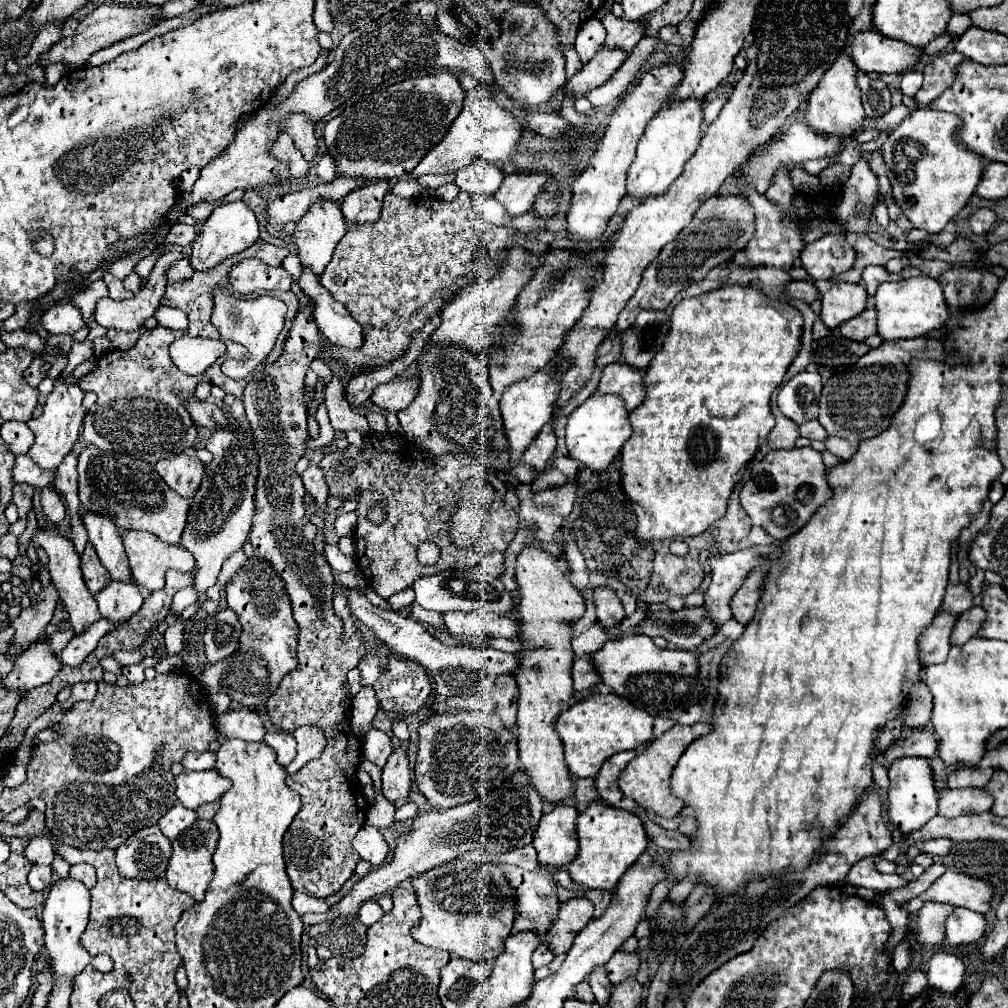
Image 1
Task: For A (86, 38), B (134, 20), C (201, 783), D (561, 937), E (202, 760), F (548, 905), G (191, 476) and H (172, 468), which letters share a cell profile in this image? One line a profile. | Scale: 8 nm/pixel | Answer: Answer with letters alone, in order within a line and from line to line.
A B
C
D
E
F
G H

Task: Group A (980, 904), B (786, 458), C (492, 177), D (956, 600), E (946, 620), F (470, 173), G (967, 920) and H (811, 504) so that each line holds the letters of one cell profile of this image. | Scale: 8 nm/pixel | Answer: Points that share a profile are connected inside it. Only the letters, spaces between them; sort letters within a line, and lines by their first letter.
A
B H
C F
D
E
G

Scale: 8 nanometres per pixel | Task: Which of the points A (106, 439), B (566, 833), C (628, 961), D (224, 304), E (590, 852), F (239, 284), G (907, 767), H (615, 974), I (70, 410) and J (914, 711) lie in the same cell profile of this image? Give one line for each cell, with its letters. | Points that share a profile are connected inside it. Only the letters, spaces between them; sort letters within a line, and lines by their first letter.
A
B
C H
D
E
F
G
I
J

